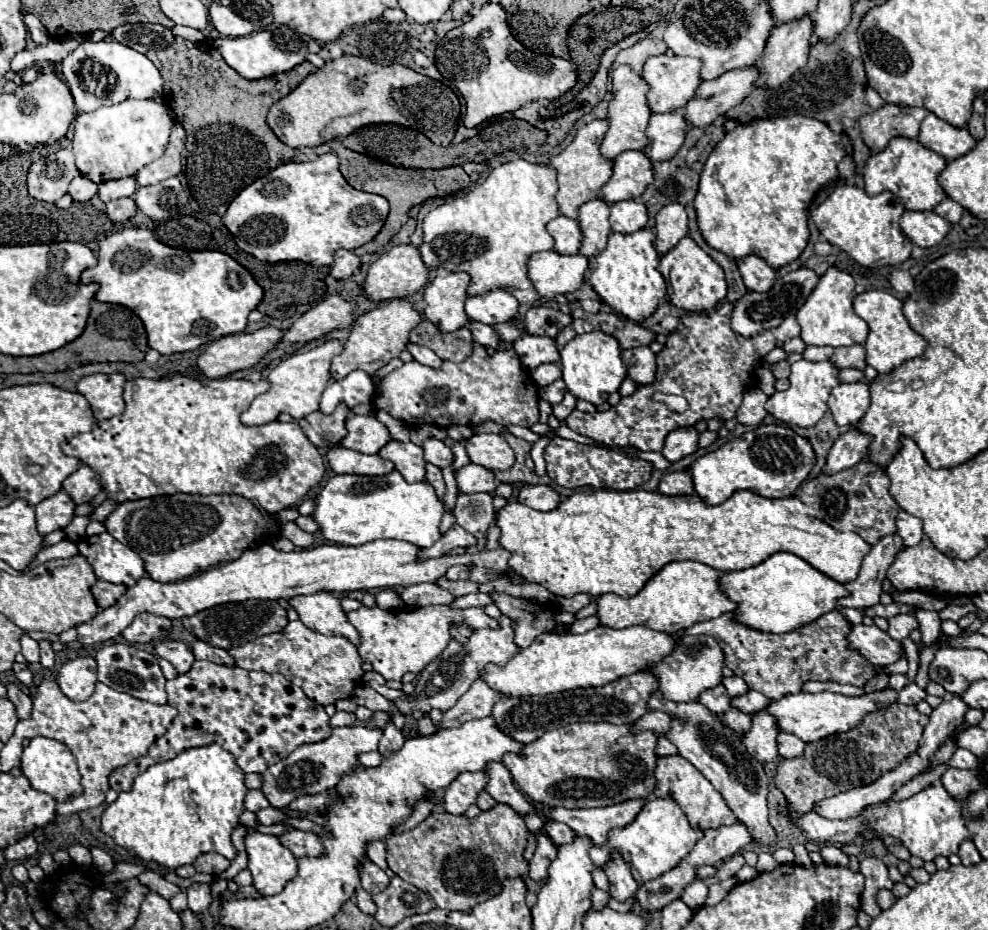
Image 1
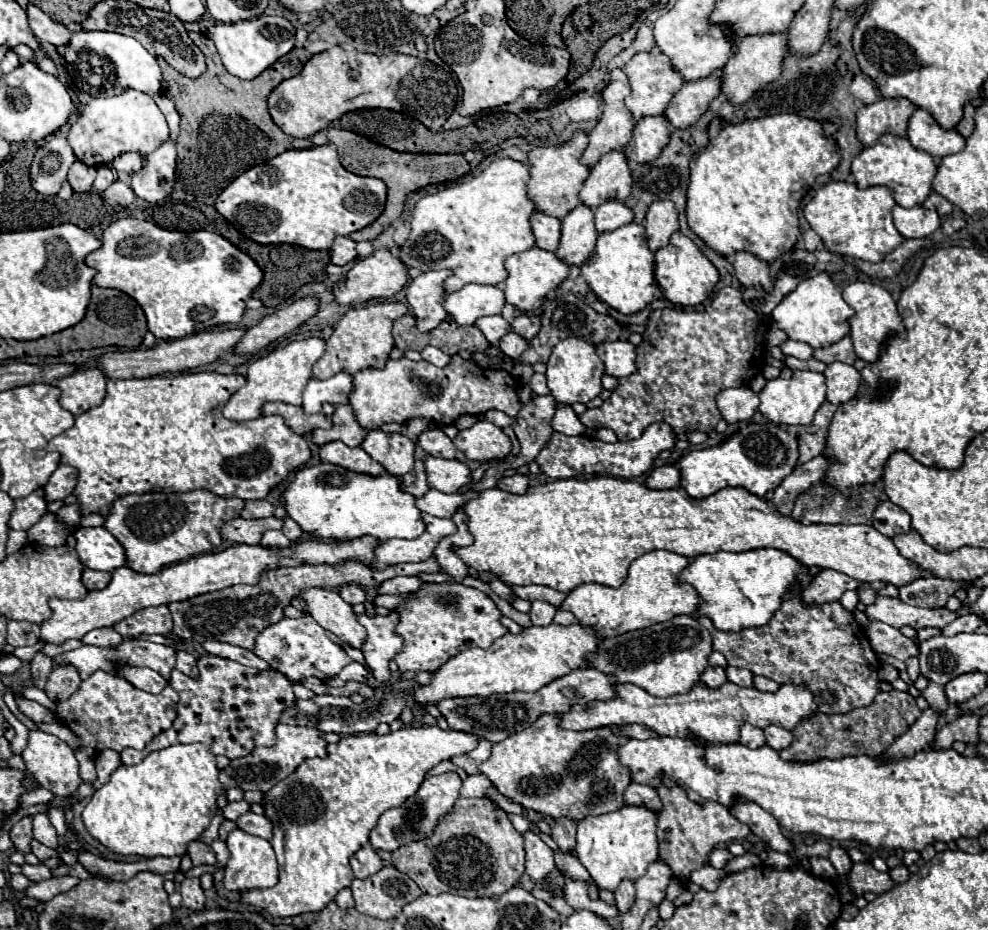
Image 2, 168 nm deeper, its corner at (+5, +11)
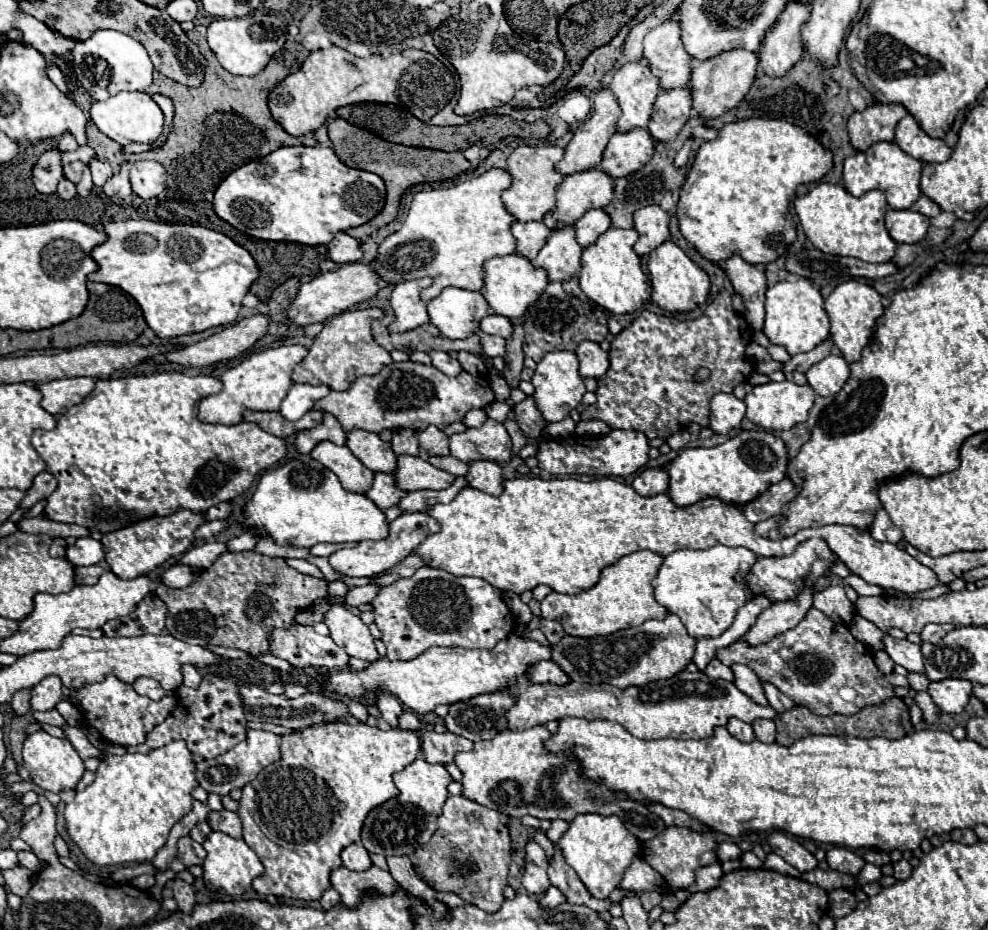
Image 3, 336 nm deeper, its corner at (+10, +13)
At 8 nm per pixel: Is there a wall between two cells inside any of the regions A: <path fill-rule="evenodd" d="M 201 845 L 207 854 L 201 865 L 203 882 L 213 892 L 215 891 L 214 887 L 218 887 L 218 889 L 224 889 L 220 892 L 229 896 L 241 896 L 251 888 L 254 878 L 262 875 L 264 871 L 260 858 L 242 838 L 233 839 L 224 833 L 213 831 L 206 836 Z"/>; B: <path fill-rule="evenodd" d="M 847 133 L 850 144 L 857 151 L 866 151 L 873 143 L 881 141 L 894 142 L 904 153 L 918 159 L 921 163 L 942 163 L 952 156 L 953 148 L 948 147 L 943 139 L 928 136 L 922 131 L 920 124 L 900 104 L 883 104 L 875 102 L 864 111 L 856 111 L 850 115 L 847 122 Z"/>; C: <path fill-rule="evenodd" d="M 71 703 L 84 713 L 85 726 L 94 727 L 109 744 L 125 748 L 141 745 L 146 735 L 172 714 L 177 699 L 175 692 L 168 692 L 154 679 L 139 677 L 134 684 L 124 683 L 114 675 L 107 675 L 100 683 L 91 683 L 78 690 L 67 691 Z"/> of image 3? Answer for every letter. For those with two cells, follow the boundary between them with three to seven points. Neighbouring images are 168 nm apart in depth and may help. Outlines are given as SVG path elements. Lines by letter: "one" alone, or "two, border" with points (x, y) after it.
A: one
B: two, border (908, 114), (895, 125), (893, 141)
C: two, border (133, 684), (133, 688), (139, 694), (153, 700), (167, 695), (174, 696)

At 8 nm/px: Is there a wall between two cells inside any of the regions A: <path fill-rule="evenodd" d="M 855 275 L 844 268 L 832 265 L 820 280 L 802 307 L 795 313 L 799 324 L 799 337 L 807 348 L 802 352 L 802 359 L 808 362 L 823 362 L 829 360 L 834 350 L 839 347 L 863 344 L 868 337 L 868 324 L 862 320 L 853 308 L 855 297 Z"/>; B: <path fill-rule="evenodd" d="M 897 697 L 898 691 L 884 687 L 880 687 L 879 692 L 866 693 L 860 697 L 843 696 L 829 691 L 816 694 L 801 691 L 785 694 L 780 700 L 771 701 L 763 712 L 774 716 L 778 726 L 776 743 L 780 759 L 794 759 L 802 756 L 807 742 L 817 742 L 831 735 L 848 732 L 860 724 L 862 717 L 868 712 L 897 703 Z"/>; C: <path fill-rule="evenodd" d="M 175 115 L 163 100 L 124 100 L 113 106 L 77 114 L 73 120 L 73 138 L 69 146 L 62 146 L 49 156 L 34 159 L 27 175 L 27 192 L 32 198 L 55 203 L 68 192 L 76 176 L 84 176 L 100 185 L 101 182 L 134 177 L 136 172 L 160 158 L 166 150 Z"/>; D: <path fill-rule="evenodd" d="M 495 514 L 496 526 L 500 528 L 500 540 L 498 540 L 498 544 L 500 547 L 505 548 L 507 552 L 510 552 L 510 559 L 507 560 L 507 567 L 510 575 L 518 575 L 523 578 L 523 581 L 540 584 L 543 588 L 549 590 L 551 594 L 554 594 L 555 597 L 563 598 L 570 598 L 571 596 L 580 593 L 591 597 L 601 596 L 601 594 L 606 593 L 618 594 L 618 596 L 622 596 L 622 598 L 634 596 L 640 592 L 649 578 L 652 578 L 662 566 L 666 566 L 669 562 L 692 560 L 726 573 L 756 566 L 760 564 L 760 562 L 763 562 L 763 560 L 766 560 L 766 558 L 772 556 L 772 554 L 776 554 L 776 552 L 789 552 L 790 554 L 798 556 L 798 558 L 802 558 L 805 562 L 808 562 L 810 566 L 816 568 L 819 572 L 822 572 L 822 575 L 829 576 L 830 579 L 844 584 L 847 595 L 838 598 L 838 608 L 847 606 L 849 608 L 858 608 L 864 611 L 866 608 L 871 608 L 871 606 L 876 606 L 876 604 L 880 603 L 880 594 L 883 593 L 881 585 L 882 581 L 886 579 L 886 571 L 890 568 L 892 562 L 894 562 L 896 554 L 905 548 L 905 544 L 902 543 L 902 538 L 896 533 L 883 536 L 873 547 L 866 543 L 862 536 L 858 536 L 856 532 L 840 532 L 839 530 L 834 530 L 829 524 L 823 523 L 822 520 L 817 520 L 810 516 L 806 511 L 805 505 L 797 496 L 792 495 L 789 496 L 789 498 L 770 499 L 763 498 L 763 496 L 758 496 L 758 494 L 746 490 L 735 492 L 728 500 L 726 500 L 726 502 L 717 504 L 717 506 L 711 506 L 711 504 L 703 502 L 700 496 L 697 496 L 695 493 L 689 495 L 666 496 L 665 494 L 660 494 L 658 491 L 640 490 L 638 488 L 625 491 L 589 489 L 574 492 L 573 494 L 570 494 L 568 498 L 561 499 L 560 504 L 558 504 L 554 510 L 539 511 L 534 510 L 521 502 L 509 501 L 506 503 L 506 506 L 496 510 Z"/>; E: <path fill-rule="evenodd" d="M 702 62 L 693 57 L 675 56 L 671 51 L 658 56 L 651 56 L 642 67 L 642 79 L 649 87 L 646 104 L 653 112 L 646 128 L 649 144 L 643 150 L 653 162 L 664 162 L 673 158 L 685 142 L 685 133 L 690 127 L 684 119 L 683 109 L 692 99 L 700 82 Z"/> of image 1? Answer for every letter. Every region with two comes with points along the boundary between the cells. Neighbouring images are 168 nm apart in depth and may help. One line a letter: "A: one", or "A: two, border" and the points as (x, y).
A: two, border (807, 346), (829, 345), (834, 349)
B: two, border (779, 732), (793, 733), (805, 743)
C: two, border (69, 145), (75, 156), (74, 162), (79, 174)
D: two, border (872, 546), (862, 559), (857, 576), (844, 584)
E: two, border (682, 111), (675, 109), (665, 113), (653, 113)

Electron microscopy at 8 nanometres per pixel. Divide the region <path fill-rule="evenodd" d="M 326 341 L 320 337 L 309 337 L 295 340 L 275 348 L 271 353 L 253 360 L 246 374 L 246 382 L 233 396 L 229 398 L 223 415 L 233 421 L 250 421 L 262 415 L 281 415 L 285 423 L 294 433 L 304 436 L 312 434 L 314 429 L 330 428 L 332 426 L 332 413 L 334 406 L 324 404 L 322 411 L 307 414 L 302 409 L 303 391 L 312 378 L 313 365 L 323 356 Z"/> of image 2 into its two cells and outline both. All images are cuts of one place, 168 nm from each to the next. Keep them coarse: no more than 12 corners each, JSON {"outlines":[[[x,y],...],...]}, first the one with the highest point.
{"outlines":[[[320,337],[253,360],[223,415],[262,416],[266,403],[302,406]],[[266,403],[262,415],[281,415],[301,436],[330,428],[334,406],[307,414],[302,406]]]}

